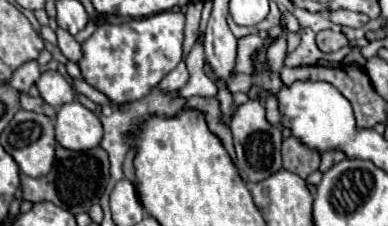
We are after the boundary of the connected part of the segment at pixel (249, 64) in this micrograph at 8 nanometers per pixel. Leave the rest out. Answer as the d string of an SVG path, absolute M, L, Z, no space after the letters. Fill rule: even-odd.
M248 35L238 40L238 58L236 58L236 72L254 74L256 55L263 48L262 39L258 35Z

